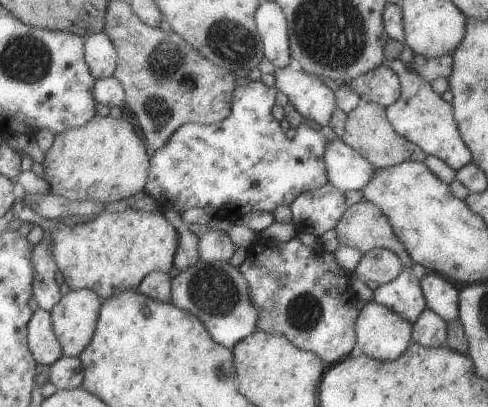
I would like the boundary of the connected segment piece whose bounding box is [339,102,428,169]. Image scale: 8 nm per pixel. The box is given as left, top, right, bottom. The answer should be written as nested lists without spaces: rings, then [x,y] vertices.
[[[363,102],[348,112],[343,136],[340,136],[339,139],[354,148],[362,158],[366,158],[376,169],[396,166],[402,162],[424,163],[428,156],[418,146],[394,130],[386,116],[386,107],[377,103]]]

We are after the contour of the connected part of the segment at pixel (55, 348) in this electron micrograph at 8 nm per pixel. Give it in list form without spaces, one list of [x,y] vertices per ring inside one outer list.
[[[38,308],[28,324],[27,340],[29,350],[36,363],[50,367],[63,357],[63,349],[53,330],[50,313]]]

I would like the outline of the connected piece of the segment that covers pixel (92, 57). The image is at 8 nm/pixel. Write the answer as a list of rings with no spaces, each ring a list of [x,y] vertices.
[[[106,32],[90,34],[84,40],[85,62],[95,80],[114,75],[117,64],[117,53],[112,40]]]

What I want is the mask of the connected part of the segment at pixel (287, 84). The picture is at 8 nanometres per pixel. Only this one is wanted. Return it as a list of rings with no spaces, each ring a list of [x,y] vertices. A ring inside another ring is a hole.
[[[290,67],[275,68],[275,88],[289,99],[289,104],[313,125],[322,128],[332,119],[337,108],[336,96],[323,80]]]

